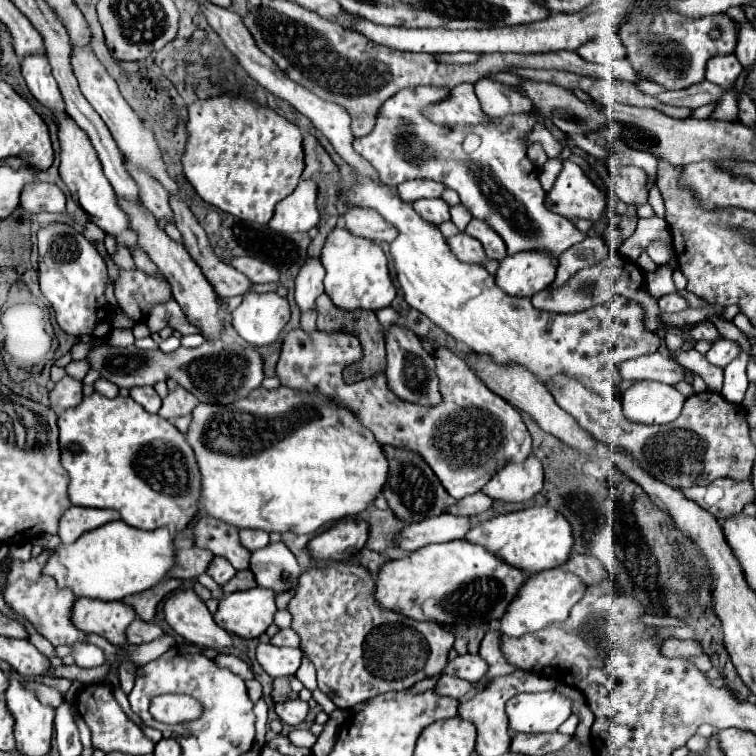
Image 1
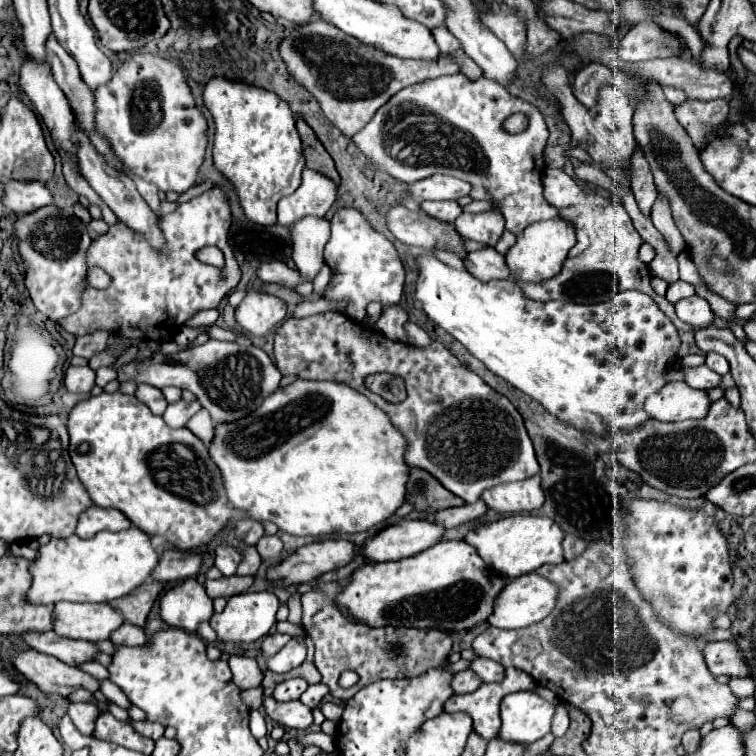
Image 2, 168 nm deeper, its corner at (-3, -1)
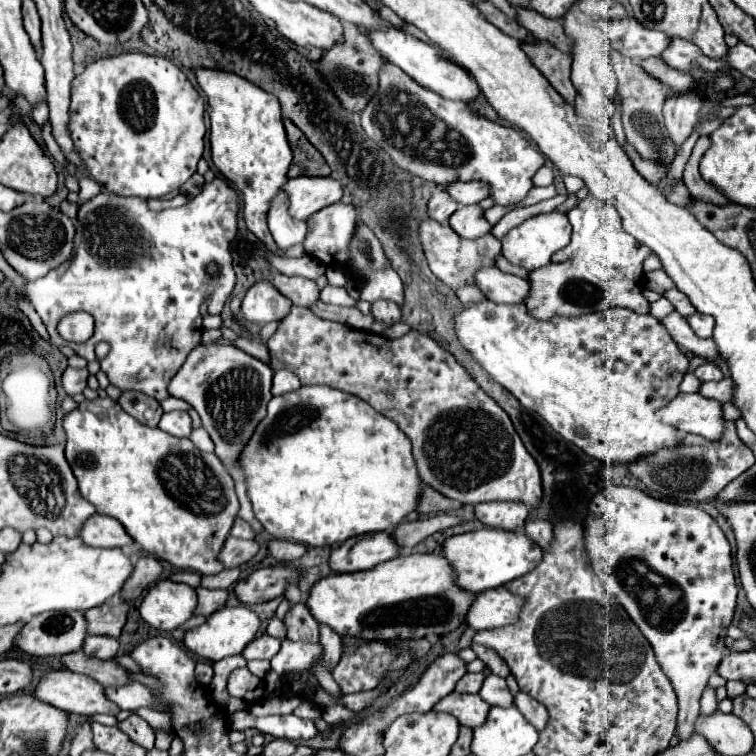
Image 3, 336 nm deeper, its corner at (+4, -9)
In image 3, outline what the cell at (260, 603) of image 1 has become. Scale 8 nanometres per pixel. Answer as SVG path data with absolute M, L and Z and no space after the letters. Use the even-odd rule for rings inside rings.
M235 606L235 608L221 608L215 614L211 614L201 626L185 632L183 638L183 646L193 652L199 658L211 660L211 662L219 662L227 656L235 656L241 654L243 648L247 646L247 642L251 642L257 634L261 626L259 616L249 608L249 606Z

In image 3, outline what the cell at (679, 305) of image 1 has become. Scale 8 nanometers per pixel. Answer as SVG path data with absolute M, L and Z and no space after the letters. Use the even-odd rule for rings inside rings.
M693 314L693 316L687 316L687 322L691 324L691 328L695 330L695 334L699 338L711 338L713 336L713 328L715 328L715 320L711 316L705 316L705 314Z

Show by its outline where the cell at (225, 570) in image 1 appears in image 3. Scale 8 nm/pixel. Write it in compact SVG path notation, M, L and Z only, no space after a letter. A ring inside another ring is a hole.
M229 536L219 554L219 560L225 564L225 568L237 568L249 562L257 552L259 552L259 544L255 540L241 540Z

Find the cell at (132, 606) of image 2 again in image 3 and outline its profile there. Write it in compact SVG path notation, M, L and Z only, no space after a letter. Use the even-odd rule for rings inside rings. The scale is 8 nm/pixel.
M113 596L103 606L95 606L93 610L85 610L85 622L87 622L87 634L91 636L111 636L119 638L121 628L125 626L129 604L121 600L121 596Z

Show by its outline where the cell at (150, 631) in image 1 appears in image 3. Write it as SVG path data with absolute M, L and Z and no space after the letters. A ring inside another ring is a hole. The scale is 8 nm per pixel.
M87 636L81 650L85 652L85 656L111 660L119 650L119 642L115 638L105 638L105 636Z

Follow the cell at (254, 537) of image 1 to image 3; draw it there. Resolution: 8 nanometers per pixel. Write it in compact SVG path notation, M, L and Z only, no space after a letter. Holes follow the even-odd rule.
M235 518L235 524L231 528L231 536L237 536L237 538L255 538L255 532L253 532L253 528L245 520Z

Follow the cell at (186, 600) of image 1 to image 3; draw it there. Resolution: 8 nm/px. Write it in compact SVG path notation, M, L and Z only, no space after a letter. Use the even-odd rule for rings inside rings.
M171 580L155 582L139 606L141 618L157 630L171 632L193 616L195 588Z

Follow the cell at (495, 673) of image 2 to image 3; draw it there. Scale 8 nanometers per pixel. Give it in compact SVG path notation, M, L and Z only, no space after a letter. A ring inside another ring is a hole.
M489 674L483 682L483 688L481 688L481 698L491 704L491 706L501 706L501 708L507 708L507 706L513 706L513 694L509 692L507 688L507 682L505 678L501 676L495 676L495 674Z

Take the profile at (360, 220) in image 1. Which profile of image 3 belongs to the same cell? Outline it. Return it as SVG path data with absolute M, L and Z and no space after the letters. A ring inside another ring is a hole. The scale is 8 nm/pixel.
M425 220L421 224L419 238L421 238L423 252L427 256L431 272L443 284L447 284L451 290L463 288L467 284L475 284L475 272L481 270L481 268L495 266L495 260L501 254L501 242L491 232L483 234L475 240L465 240L449 224L441 224L441 222L435 222L435 220Z

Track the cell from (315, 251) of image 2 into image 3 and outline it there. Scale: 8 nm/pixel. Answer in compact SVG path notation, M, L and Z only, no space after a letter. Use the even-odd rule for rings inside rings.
M281 188L277 192L277 198L271 200L269 210L267 210L269 232L273 234L273 238L275 238L275 242L277 242L277 246L281 250L303 242L303 238L307 234L305 222L291 218L289 212L287 212L287 208L289 208L289 198L287 198L285 190Z

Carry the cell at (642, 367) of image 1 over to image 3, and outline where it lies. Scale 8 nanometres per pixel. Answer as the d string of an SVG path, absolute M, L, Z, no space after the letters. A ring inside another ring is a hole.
M723 378L719 382L705 382L701 386L701 394L719 402L733 402L733 388L735 384L731 382L731 378Z

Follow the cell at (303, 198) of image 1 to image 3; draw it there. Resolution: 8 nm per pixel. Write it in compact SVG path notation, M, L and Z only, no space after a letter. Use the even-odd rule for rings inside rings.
M299 176L291 178L283 188L289 194L289 214L297 220L309 218L309 214L339 202L343 196L341 184L331 176Z

